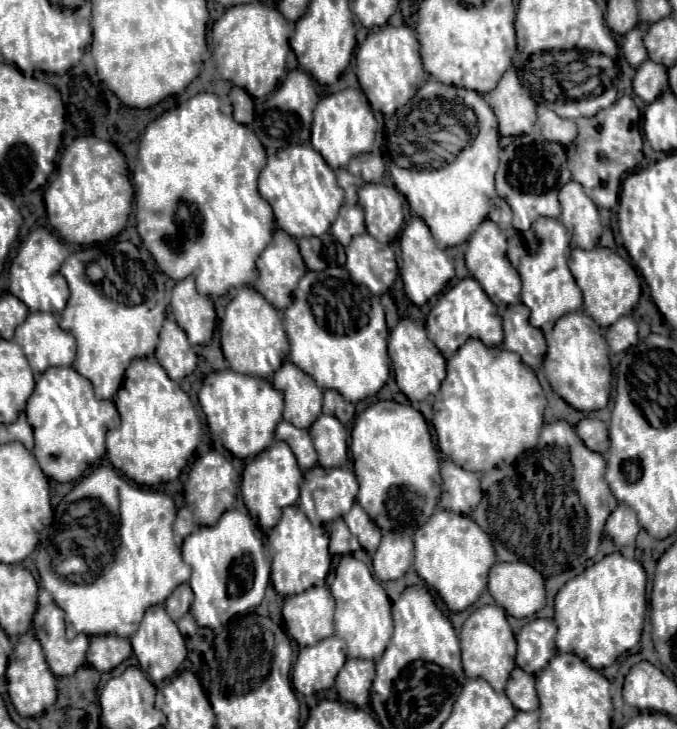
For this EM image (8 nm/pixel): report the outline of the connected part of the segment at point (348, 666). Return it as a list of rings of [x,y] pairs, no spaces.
[[[348,660],[338,672],[336,690],[344,702],[352,702],[358,708],[366,706],[370,700],[370,682],[374,680],[374,662],[372,660]]]

